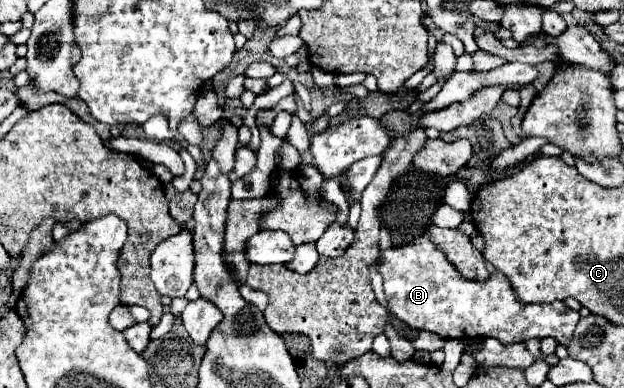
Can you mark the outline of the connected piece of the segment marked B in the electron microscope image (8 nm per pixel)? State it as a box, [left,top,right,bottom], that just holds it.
[375,231,579,345]

